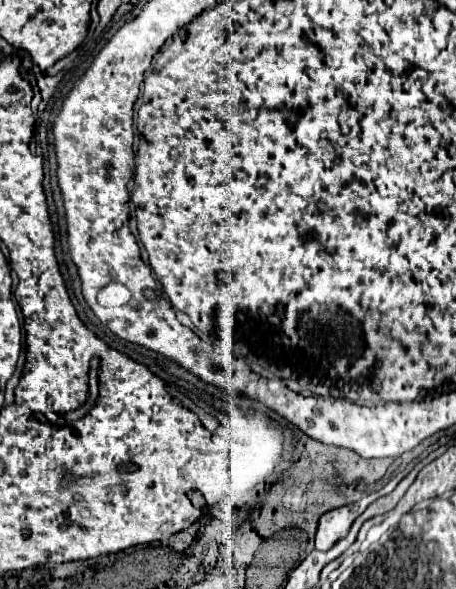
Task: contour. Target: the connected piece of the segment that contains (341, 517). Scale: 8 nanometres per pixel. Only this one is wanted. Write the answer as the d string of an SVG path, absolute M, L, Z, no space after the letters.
M401 471L397 477L393 477L381 491L377 493L371 493L363 499L359 499L357 503L351 503L351 505L343 505L343 507L337 507L337 509L331 509L327 511L325 515L321 515L319 519L319 527L317 527L317 533L315 533L315 549L319 551L327 551L331 549L331 545L335 541L339 541L341 537L345 537L345 533L349 531L349 525L365 511L365 507L369 503L373 503L375 499L391 493L397 483L407 475L407 471Z

